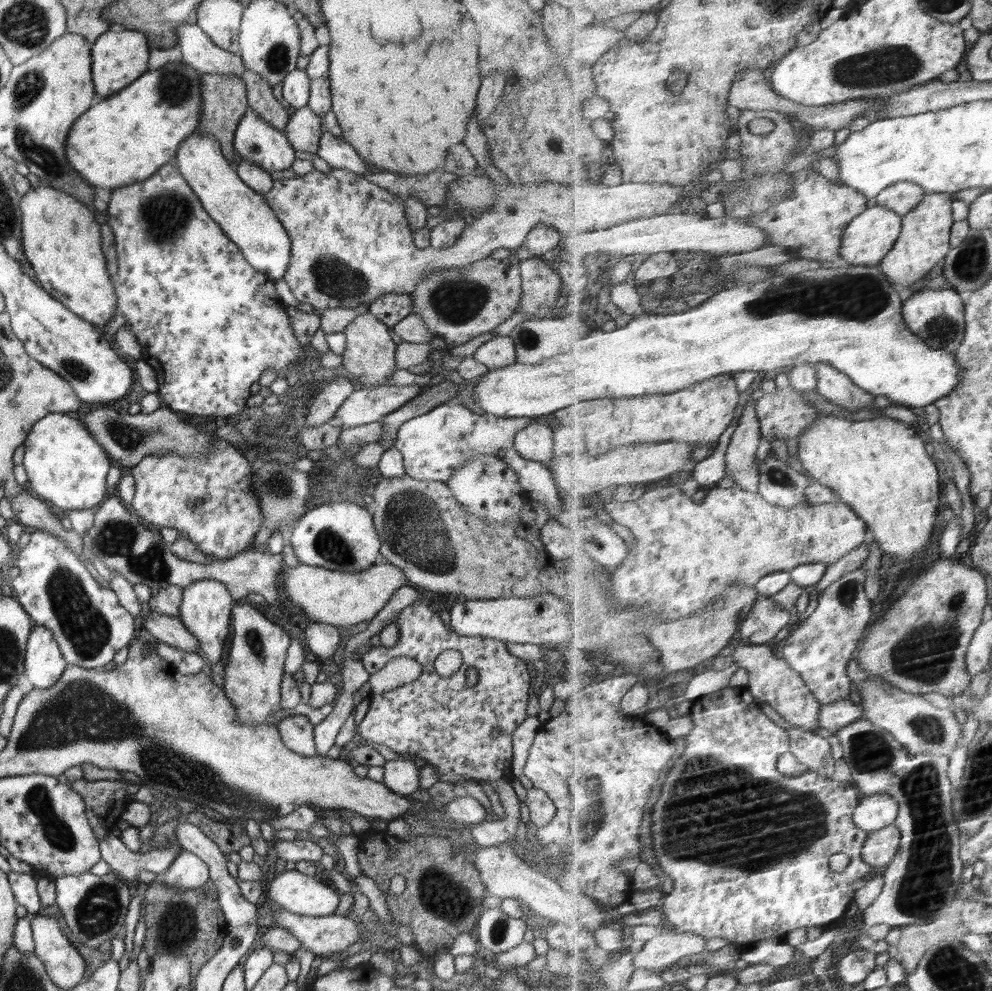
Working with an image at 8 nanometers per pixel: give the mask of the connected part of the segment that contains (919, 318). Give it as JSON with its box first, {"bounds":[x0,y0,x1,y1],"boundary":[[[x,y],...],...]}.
{"bounds":[904,288,967,352],"boundary":[[[954,288],[926,290],[914,294],[905,302],[904,318],[908,326],[936,350],[957,352],[967,338],[967,304],[963,296]]]}

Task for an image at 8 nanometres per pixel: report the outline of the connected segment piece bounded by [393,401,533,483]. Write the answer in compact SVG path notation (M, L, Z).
M460 401L448 402L404 422L393 444L402 453L406 476L416 480L446 483L473 456L499 456L508 448L513 448L516 433L531 424L532 420L528 417L508 418L486 413L476 414L464 408Z

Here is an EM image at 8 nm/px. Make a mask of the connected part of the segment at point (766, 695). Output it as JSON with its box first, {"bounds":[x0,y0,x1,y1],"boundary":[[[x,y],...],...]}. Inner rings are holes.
{"bounds":[730,639,824,730],"boundary":[[[742,639],[739,642],[732,640],[730,646],[735,649],[732,655],[735,662],[749,672],[748,686],[755,697],[770,704],[790,724],[807,730],[819,726],[824,704],[814,696],[802,674],[792,668],[786,659],[770,647],[753,646]]]}

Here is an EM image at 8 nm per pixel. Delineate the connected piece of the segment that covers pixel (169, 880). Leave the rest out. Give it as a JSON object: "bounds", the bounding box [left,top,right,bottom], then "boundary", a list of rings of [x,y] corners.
{"bounds":[155,851,209,888],"boundary":[[[182,851],[155,880],[168,888],[198,888],[209,879],[209,866],[193,852]]]}

